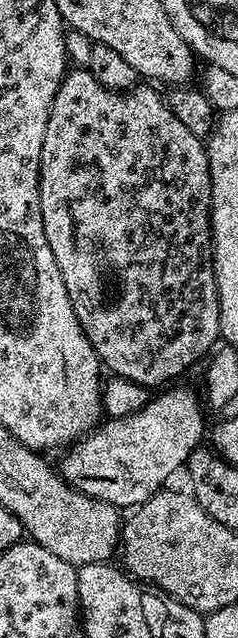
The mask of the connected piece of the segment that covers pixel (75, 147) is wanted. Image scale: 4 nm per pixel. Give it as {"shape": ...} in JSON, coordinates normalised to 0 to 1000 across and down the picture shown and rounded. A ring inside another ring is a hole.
{"shape":[[[370,108],[277,110],[273,122],[256,125],[206,172],[197,208],[181,208],[172,332],[197,384],[214,384],[214,397],[231,397],[231,409],[248,415],[248,428],[265,428],[265,440],[282,447],[282,459],[298,466],[324,502],[340,505],[357,527],[382,534],[412,563],[454,580],[458,575],[475,580],[471,586],[487,592],[546,594],[588,607],[647,610],[643,607],[672,608],[756,596],[744,592],[790,575],[819,574],[845,561],[857,564],[899,549],[895,536],[929,525],[929,473],[912,458],[912,436],[895,426],[895,309],[878,238],[866,226],[819,215],[803,202],[773,199],[752,191],[752,183],[735,183],[735,177],[718,177],[697,150],[626,136],[639,135],[563,133],[513,144],[471,143],[420,130]]]}

